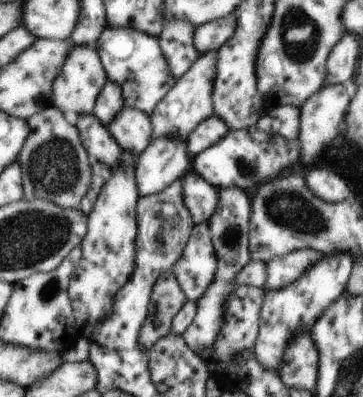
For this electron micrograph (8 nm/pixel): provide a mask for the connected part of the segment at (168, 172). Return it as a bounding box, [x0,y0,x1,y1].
[135,136,192,196]

